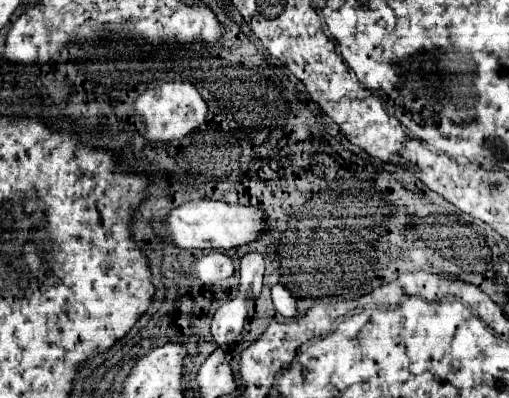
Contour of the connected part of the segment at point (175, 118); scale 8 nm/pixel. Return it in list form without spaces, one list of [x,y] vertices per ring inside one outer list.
[[[162,82],[156,88],[142,92],[134,102],[136,114],[144,118],[144,138],[148,142],[172,142],[184,138],[206,120],[206,102],[188,82]]]

